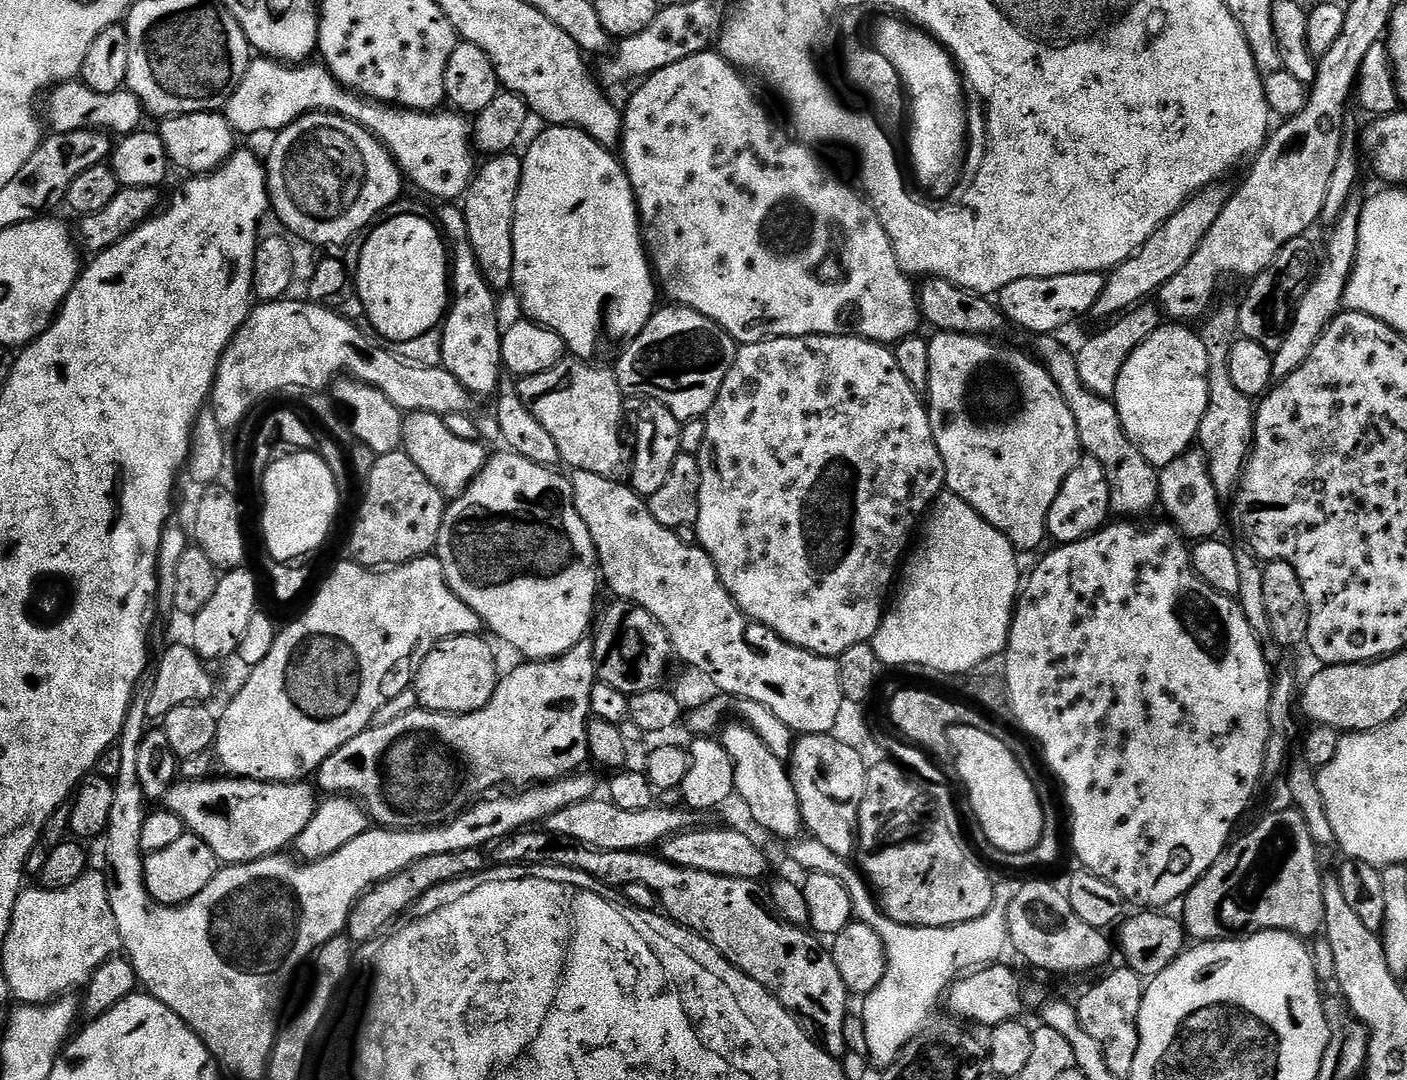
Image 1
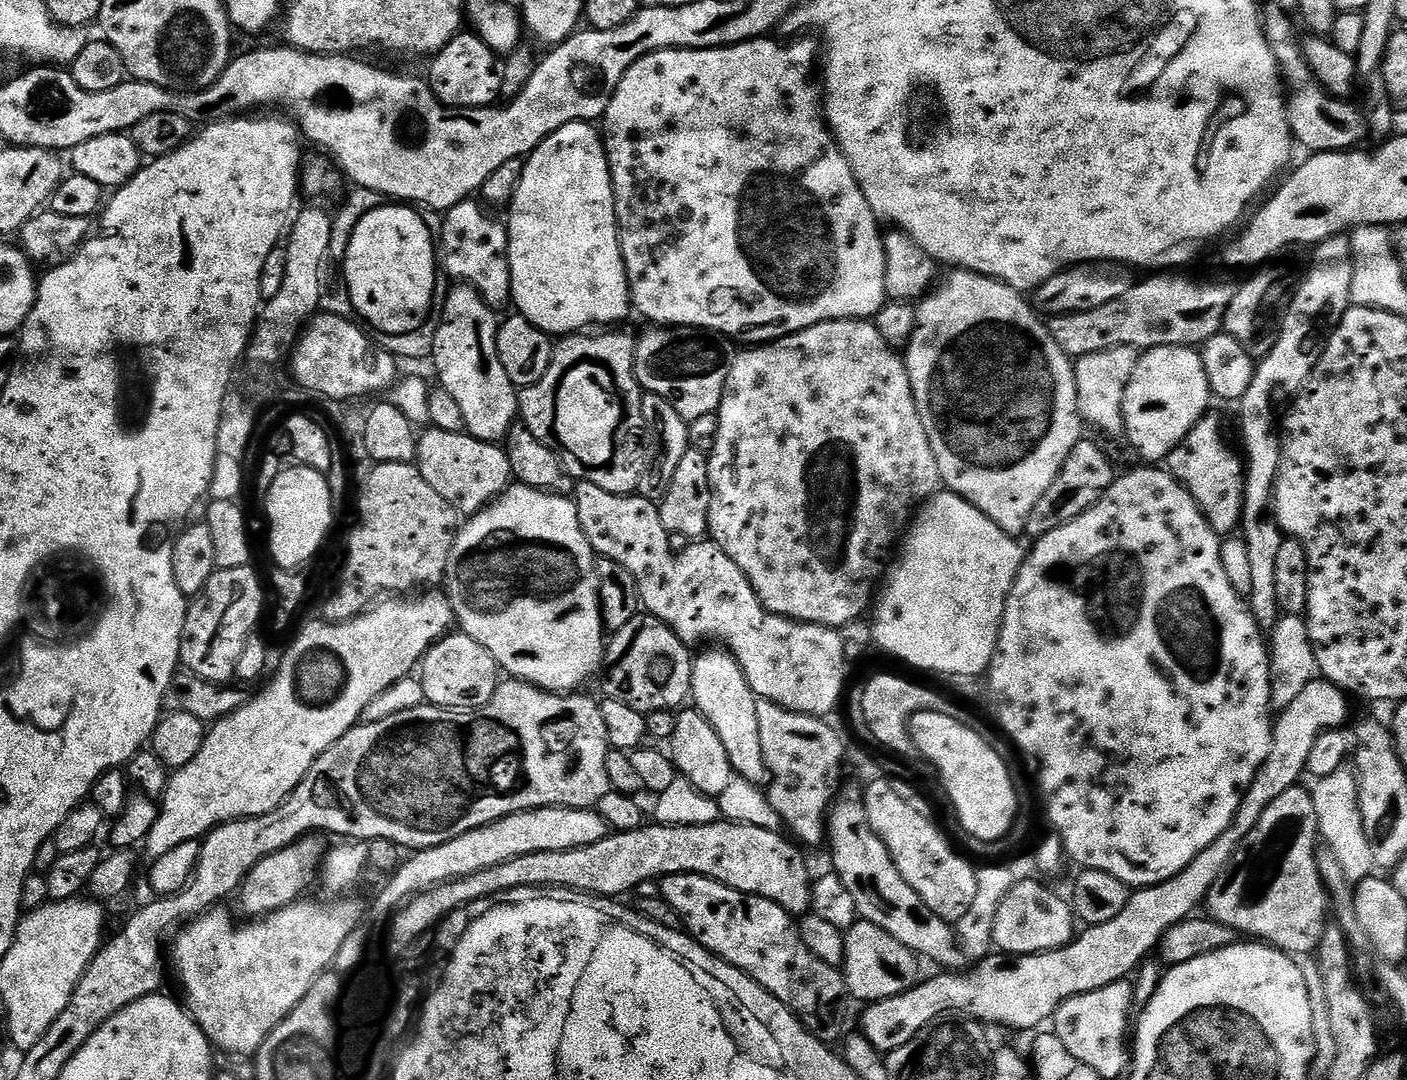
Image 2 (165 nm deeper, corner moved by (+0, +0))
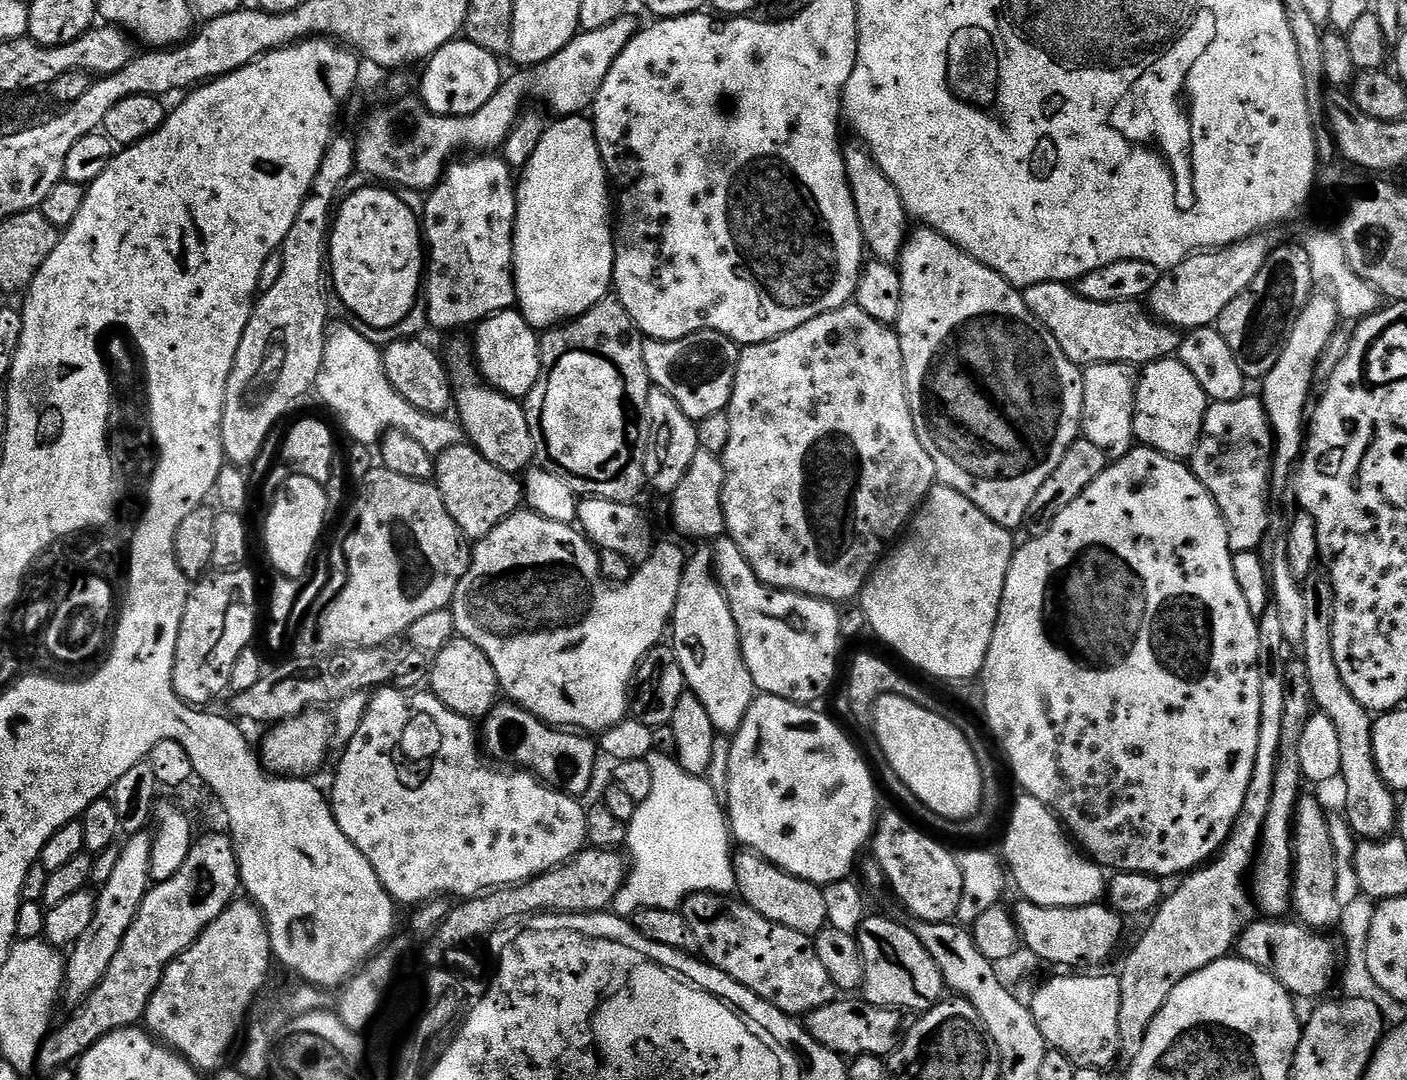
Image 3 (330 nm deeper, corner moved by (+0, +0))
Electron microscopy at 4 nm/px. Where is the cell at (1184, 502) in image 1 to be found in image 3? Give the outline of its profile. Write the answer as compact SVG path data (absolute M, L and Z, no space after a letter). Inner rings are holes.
M1245 394L1234 402L1209 403L1198 446L1190 458L1192 473L1210 490L1226 522L1233 554L1254 552L1268 534L1272 520L1272 449L1274 437L1259 395Z

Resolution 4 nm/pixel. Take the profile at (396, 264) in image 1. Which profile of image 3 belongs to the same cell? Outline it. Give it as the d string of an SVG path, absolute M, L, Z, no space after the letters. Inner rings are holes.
M384 186L376 187L380 188L360 188L357 192L350 193L348 197L345 195L335 209L326 249L326 256L330 261L330 284L338 294L338 298L346 304L348 311L360 312L360 316L364 316L364 320L368 320L368 324L396 324L396 320L400 320L400 316L404 316L404 312L408 312L408 304L412 304L412 292L416 292L416 272L426 272L426 248L422 243L421 221L412 213L410 206L406 206L406 202L402 202L395 191Z

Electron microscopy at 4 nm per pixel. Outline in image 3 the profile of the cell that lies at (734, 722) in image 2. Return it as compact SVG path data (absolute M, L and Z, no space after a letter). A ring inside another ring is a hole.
M700 546L696 553L689 555L684 562L682 582L678 586L676 608L672 611L670 621L670 647L676 653L678 662L682 666L682 674L687 691L696 695L698 702L706 706L706 714L710 714L710 722L714 722L717 733L721 736L733 737L742 726L746 718L746 710L757 698L757 690L750 678L750 670L746 670L744 655L740 649L740 635L738 626L734 622L734 614L730 614L728 599L720 584L716 580L714 571L714 556L707 547Z

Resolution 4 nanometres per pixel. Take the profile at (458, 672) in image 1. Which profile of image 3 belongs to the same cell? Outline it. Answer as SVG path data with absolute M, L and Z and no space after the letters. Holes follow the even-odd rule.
M463 638L449 639L442 654L438 654L438 658L430 665L431 672L430 691L450 710L469 718L483 718L496 707L498 685L494 666L490 662L490 658L486 658L486 654L482 654L482 650L478 650L478 646L474 646L474 642Z

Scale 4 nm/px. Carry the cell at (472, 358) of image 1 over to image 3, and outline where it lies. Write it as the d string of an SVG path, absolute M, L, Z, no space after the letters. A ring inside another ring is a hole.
M464 340L454 341L448 348L448 356L446 352L446 363L448 375L452 378L454 412L457 412L455 415L464 429L467 443L477 448L486 462L494 462L498 470L513 474L526 473L533 467L536 447L530 434L530 422L526 422L523 403L484 383L476 366L473 345L469 341L468 344Z

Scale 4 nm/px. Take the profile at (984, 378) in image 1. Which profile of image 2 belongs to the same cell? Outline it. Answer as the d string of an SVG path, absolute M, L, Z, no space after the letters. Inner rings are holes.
M964 268L949 273L945 280L943 277L928 295L919 301L916 329L908 343L903 362L908 367L910 386L914 402L918 406L918 414L922 418L922 426L926 426L926 438L930 438L930 450L934 450L934 458L938 458L938 470L943 487L970 502L1000 529L1016 538L1027 529L1030 510L1034 510L1034 506L1038 506L1038 498L1042 498L1042 494L1046 494L1046 490L1054 486L1054 478L1058 478L1066 458L1070 458L1070 450L1074 450L1076 443L1082 439L1083 432L1080 431L1085 431L1086 428L1078 410L1074 360L1058 347L1058 342L1054 342L1047 323L1041 319L1037 309L1029 301L1029 305L1024 301L1027 299L1018 290L1014 290L1009 284L1003 284L1000 280L977 272L968 272Z

